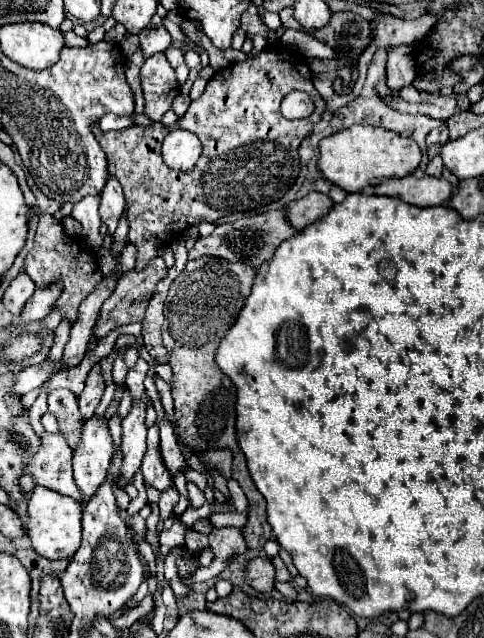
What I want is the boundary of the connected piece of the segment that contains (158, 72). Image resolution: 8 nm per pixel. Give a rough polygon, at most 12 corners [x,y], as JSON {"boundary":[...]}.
{"boundary":[[160,52],[140,70],[144,114],[158,122],[180,94],[176,74]]}

